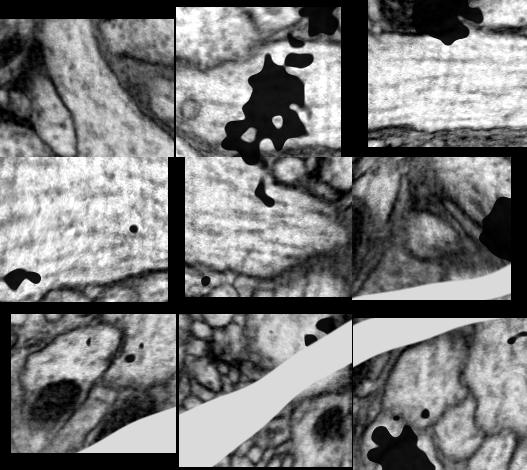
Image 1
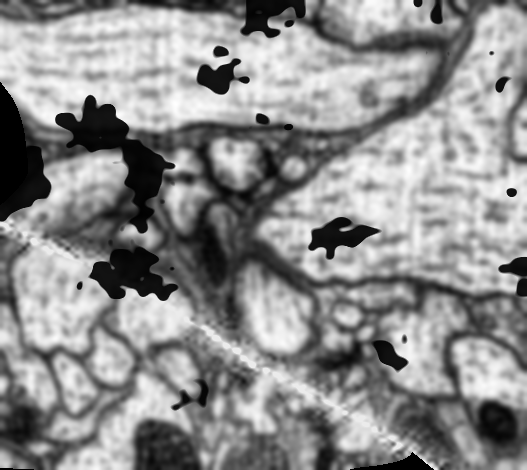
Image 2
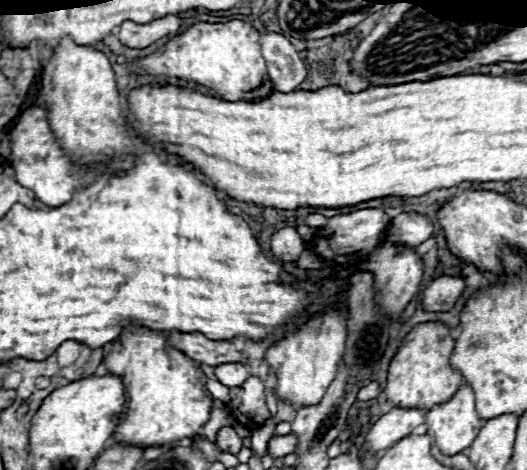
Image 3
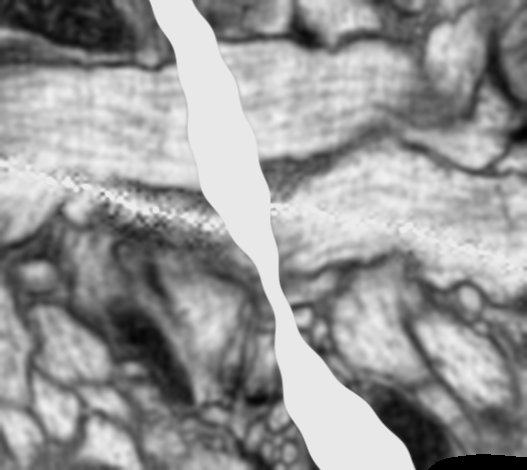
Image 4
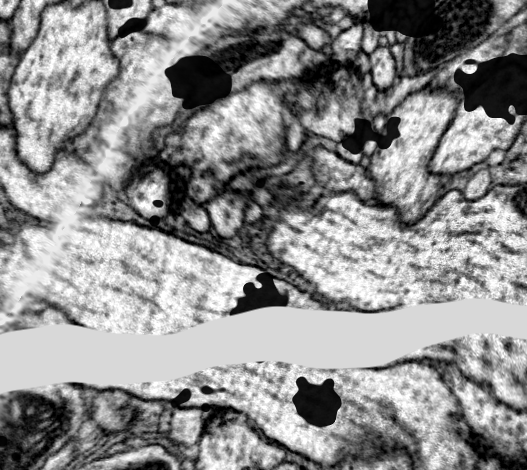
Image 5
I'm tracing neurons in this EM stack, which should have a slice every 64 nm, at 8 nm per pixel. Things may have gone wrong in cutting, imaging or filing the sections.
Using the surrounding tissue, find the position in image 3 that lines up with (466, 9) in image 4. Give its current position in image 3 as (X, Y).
(66, 30)

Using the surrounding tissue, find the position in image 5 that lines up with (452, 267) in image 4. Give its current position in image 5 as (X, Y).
(452, 212)

